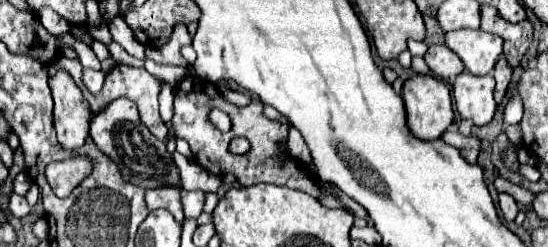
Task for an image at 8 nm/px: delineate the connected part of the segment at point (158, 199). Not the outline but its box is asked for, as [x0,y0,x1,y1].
[146,186,184,222]

